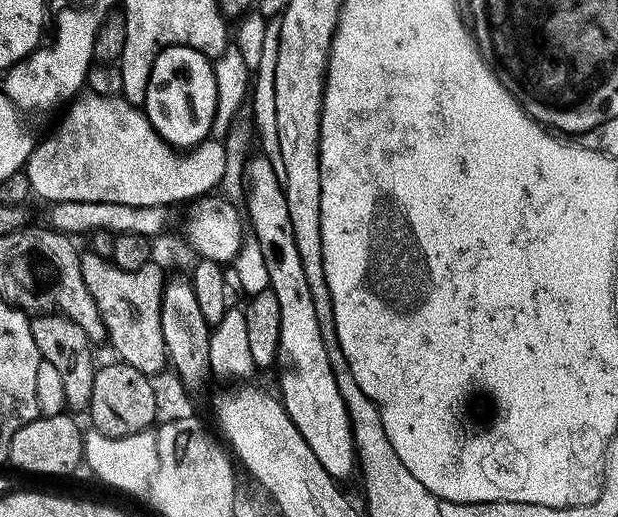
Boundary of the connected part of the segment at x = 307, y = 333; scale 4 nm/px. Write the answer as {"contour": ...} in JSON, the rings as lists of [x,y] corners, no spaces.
{"contour":[[[251,157],[246,164],[244,179],[244,214],[248,219],[248,230],[253,241],[260,244],[260,253],[264,256],[264,264],[268,268],[270,291],[276,296],[278,305],[278,390],[282,406],[288,412],[292,424],[304,436],[308,448],[312,448],[316,460],[324,464],[324,472],[328,472],[336,480],[343,480],[356,470],[354,437],[348,420],[348,412],[344,408],[344,396],[340,396],[340,388],[336,388],[336,376],[332,372],[332,364],[328,360],[328,352],[324,348],[324,336],[320,332],[320,324],[316,320],[316,304],[312,296],[312,288],[308,288],[308,276],[304,276],[304,264],[300,264],[300,252],[296,248],[296,236],[292,236],[292,220],[288,220],[288,200],[284,200],[280,170],[273,161],[266,158]]]}

